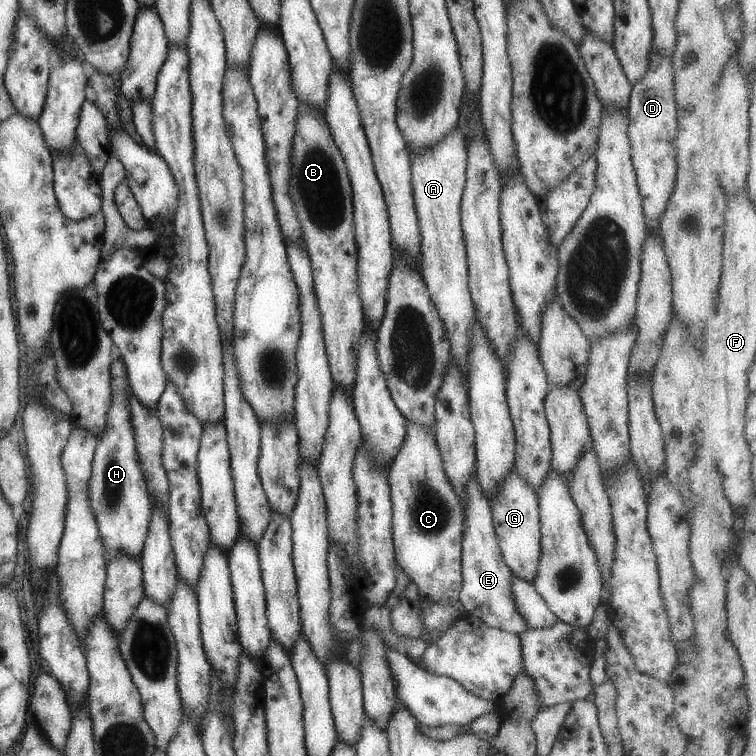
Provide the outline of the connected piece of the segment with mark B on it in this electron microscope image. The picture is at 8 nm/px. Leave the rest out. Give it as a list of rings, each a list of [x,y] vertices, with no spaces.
[[[297,100],[297,114],[295,114],[295,130],[293,130],[293,136],[291,136],[291,156],[289,156],[289,164],[291,164],[291,168],[289,168],[291,176],[287,178],[287,194],[289,194],[289,200],[291,200],[293,208],[295,208],[297,222],[299,222],[299,228],[301,228],[301,240],[303,240],[304,248],[308,253],[310,261],[310,268],[313,276],[313,292],[315,292],[315,298],[317,298],[319,314],[321,314],[321,330],[323,330],[323,344],[325,344],[325,353],[327,354],[327,361],[329,362],[329,372],[331,372],[334,386],[339,386],[341,390],[345,390],[347,394],[351,394],[353,376],[355,376],[355,358],[357,358],[357,356],[355,356],[355,344],[359,342],[365,324],[363,304],[361,303],[361,298],[359,298],[359,290],[357,290],[357,246],[355,245],[355,238],[353,235],[351,186],[345,164],[341,154],[339,154],[339,150],[335,147],[329,128],[325,123],[325,120],[323,120],[322,113],[319,112],[317,108],[313,108],[313,106],[307,106],[307,104],[301,102],[301,100]]]

